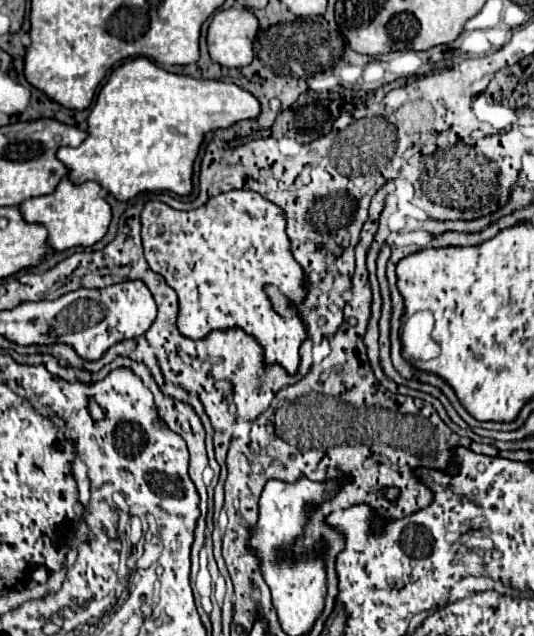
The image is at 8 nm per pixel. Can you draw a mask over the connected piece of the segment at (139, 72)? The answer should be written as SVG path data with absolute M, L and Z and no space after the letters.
M133 58L115 68L107 84L101 88L97 102L87 118L89 136L83 140L83 144L77 148L59 148L57 158L69 168L69 180L73 184L93 180L121 202L135 198L141 192L163 190L189 196L193 192L195 158L205 134L213 130L227 130L243 120L255 120L259 114L259 100L237 84L171 74L161 66L155 66L155 62L149 58Z

